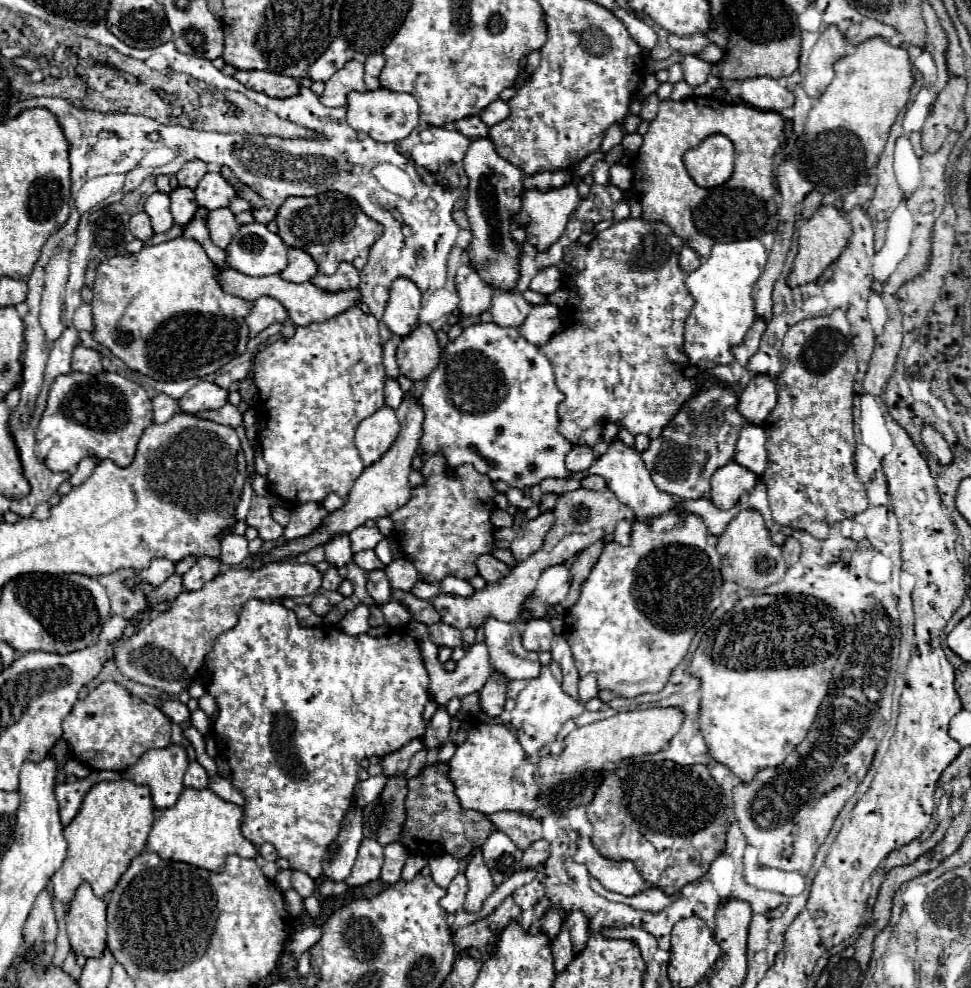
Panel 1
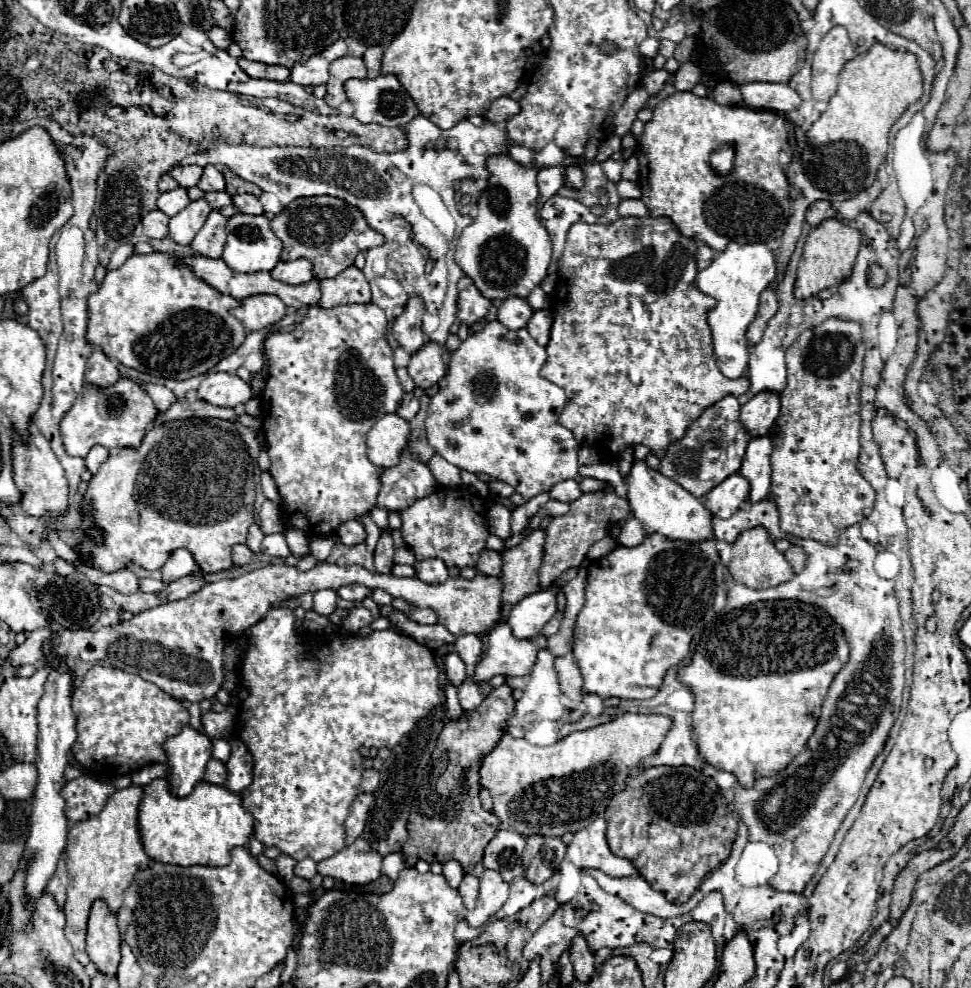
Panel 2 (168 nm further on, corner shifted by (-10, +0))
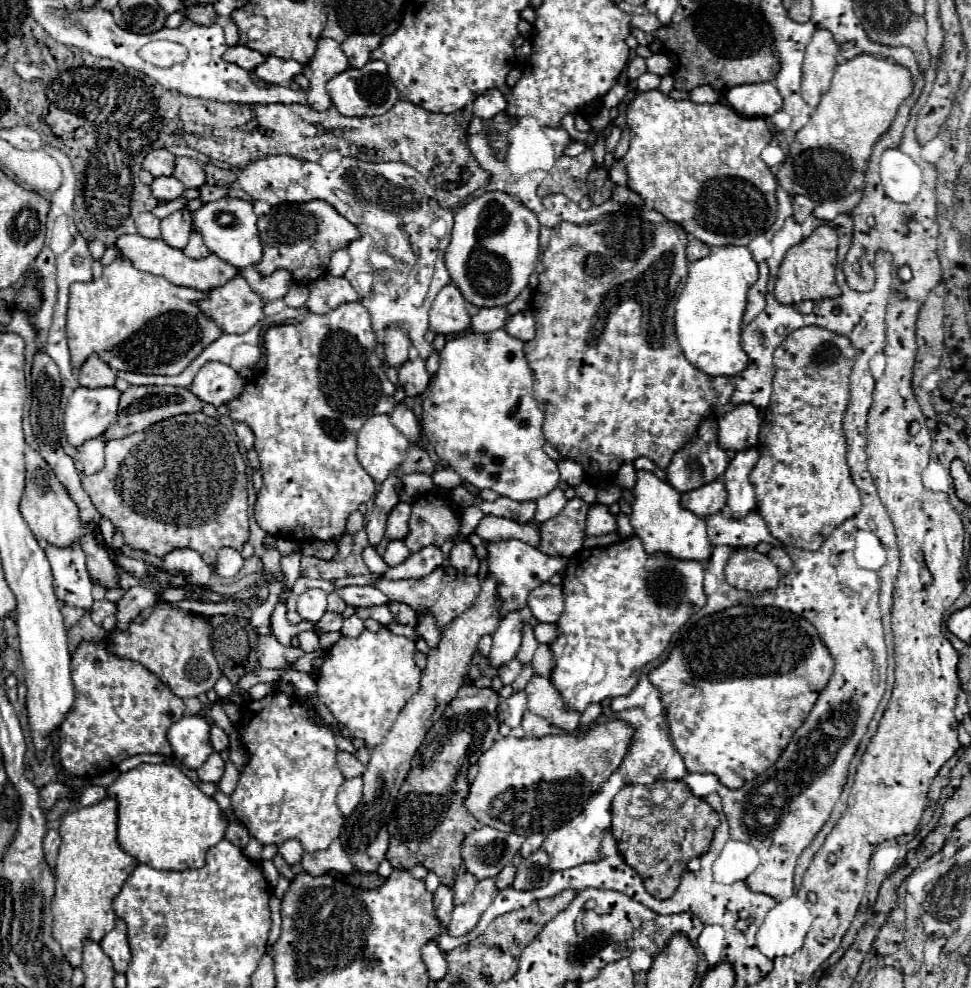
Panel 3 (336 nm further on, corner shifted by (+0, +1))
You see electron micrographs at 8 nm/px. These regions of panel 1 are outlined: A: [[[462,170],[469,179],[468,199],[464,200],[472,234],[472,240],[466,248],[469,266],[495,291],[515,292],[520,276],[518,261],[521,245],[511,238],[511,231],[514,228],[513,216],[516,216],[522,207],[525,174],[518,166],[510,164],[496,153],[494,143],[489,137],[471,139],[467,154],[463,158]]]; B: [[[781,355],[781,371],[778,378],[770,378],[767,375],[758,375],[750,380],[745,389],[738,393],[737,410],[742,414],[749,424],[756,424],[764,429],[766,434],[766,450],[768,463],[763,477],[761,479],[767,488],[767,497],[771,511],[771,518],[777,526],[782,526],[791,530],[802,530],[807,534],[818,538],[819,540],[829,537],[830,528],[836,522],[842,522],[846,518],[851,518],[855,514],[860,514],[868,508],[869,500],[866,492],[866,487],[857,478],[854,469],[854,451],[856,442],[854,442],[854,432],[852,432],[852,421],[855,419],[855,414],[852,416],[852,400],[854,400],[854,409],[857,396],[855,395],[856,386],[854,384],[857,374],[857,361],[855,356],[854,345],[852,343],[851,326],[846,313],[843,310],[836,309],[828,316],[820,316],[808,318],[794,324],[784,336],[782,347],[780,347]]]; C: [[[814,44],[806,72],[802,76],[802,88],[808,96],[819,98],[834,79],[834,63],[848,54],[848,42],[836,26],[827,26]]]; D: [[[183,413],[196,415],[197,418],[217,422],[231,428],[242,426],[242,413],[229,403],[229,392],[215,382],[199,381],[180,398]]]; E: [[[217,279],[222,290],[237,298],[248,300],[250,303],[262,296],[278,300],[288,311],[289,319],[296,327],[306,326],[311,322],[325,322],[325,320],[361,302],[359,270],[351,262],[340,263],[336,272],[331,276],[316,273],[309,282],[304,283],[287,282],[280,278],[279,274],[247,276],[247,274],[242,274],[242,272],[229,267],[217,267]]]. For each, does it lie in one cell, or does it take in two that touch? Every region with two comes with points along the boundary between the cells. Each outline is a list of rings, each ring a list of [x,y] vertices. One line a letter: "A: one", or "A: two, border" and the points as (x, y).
A: one
B: two, border (775, 379), (776, 403), (761, 425)
C: one
D: two, border (228, 403), (219, 408), (203, 409), (194, 414)
E: two, border (309, 282), (329, 292), (353, 288), (358, 289)

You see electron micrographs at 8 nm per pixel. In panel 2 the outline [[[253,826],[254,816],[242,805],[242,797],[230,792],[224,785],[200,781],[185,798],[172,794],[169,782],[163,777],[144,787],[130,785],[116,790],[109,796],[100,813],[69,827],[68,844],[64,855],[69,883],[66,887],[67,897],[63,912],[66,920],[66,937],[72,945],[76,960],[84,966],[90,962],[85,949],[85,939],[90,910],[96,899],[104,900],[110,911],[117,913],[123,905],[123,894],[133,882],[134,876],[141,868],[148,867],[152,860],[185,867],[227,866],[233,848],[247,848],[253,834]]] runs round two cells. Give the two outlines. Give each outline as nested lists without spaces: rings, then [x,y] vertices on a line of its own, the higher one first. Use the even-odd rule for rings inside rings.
[[[157,778],[143,787],[139,823],[146,854],[157,862],[178,866],[224,867],[233,848],[247,848],[253,834],[254,816],[242,805],[242,797],[224,785],[200,781],[185,798],[170,791],[166,778]]]
[[[130,785],[118,789],[109,796],[100,813],[69,827],[64,855],[69,877],[63,908],[65,933],[72,945],[74,957],[84,966],[90,962],[85,949],[85,939],[92,903],[96,899],[102,899],[112,913],[117,913],[123,905],[123,894],[133,882],[136,873],[151,864],[152,859],[144,850],[140,832],[139,808],[143,797],[144,789],[141,786]]]

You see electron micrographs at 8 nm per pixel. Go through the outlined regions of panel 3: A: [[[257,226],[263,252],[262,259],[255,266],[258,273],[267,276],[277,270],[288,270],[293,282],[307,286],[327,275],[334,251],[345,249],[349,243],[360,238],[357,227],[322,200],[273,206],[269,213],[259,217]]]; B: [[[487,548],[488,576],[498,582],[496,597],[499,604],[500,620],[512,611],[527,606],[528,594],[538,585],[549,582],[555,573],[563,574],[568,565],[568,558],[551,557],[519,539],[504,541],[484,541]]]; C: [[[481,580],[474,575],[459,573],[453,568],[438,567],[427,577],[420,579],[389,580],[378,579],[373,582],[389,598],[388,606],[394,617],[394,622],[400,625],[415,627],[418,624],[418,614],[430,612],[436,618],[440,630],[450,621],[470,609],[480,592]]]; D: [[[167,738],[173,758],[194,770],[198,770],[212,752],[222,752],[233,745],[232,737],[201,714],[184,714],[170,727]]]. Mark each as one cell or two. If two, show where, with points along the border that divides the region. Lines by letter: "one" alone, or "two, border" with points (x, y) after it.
A: one
B: one
C: two, border (389, 602), (395, 599), (400, 600), (408, 604), (417, 614)
D: two, border (211, 724), (209, 739), (215, 751)

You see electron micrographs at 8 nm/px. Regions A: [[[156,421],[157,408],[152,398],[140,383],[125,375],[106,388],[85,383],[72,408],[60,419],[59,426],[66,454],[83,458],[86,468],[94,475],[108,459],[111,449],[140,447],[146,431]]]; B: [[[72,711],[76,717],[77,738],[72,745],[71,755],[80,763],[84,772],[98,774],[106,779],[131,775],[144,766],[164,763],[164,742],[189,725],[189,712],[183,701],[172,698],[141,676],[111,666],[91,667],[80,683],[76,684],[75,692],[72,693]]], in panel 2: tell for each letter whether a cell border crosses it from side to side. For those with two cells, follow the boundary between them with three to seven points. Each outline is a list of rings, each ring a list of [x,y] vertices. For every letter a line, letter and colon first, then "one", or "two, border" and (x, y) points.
A: two, border (109, 450), (103, 445), (97, 444), (87, 452), (84, 458)
B: one

